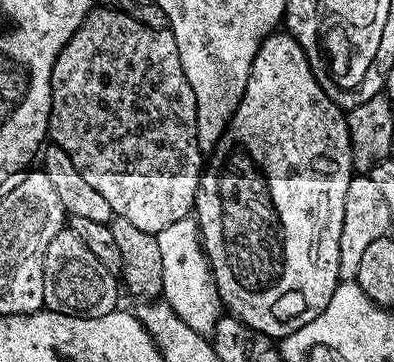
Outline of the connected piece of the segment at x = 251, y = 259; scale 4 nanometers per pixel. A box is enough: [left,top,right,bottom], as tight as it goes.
[193,33,356,341]

